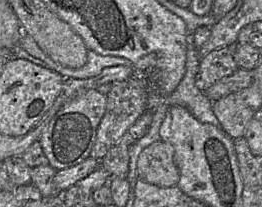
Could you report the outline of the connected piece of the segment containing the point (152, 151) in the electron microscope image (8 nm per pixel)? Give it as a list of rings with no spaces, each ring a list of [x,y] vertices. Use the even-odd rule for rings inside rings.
[[[156,141],[142,150],[136,172],[138,180],[163,188],[177,186],[180,178],[173,149],[163,141]]]

